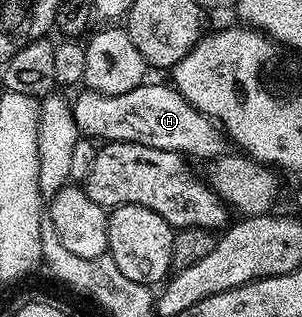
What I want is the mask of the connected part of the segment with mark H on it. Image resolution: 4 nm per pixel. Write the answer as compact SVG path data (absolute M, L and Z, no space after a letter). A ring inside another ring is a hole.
M144 82L129 90L129 94L116 96L83 90L75 104L70 105L70 110L80 133L99 142L137 142L145 146L172 148L184 154L196 152L197 155L208 158L214 158L221 152L218 144L221 132L216 121L204 112L197 111L181 93L168 85L166 88L163 84Z

